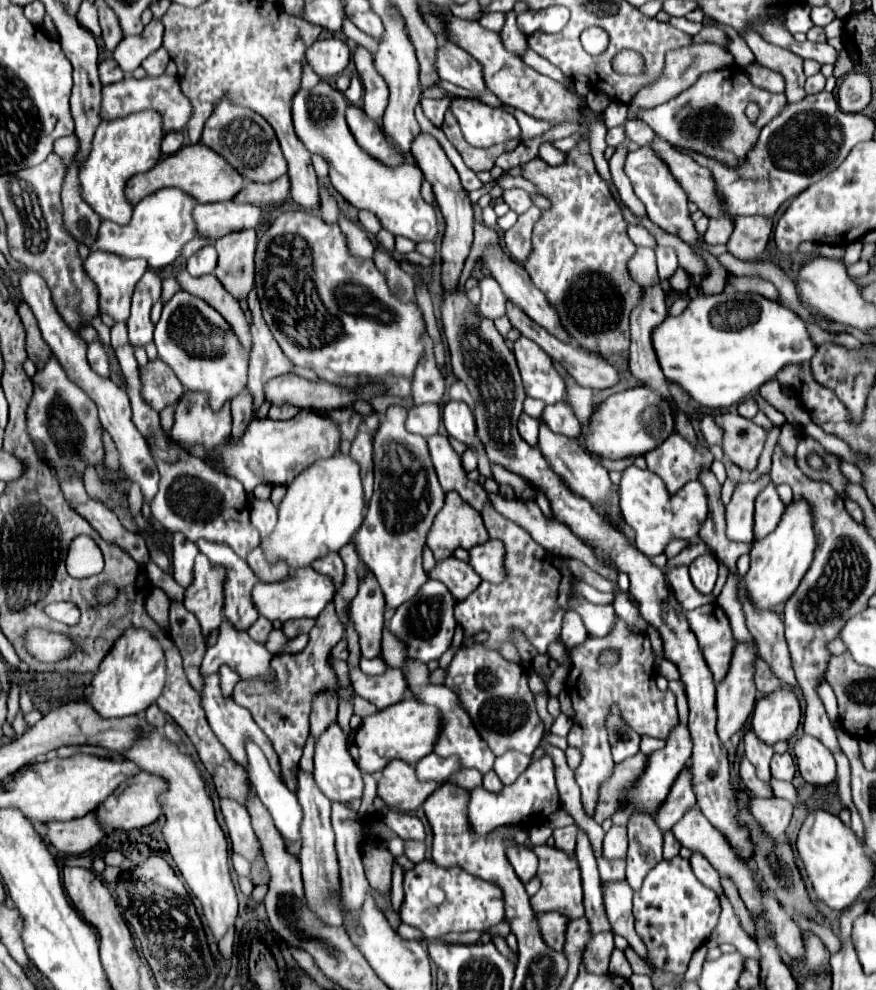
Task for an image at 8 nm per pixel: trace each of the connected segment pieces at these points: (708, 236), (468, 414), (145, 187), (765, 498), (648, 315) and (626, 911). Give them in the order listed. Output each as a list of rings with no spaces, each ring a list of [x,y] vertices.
[[[712,218],[708,224],[708,230],[704,234],[704,240],[714,246],[714,244],[726,244],[730,240],[730,234],[734,230],[732,220],[724,220],[724,218]]]
[[[450,400],[444,406],[442,412],[442,420],[444,426],[448,430],[448,434],[460,442],[464,442],[470,450],[478,452],[478,438],[476,438],[476,426],[474,426],[474,416],[472,410],[468,408],[466,402],[454,402]]]
[[[198,142],[198,144],[188,144],[182,150],[178,150],[172,156],[166,156],[164,160],[160,160],[152,170],[138,174],[136,178],[128,180],[126,186],[126,194],[128,200],[132,204],[138,204],[142,198],[146,198],[148,194],[160,190],[160,188],[180,188],[186,194],[194,194],[196,202],[208,204],[208,202],[224,202],[224,200],[232,200],[242,188],[244,188],[246,180],[244,176],[234,170],[220,154],[216,154],[212,148],[208,148],[206,144]]]
[[[768,484],[758,496],[756,496],[756,512],[754,512],[754,518],[756,518],[756,536],[758,538],[764,538],[766,534],[770,534],[782,514],[784,514],[786,506],[782,504],[778,492],[776,492],[776,484]]]
[[[654,286],[654,288],[646,288],[644,290],[644,306],[640,306],[640,310],[636,310],[636,314],[632,314],[632,326],[630,326],[630,334],[632,334],[632,346],[630,346],[630,372],[644,380],[646,386],[652,386],[654,390],[660,390],[660,394],[668,394],[670,398],[670,392],[668,392],[668,386],[664,382],[664,374],[660,370],[660,364],[658,364],[658,358],[656,358],[656,350],[652,346],[652,332],[654,328],[658,328],[664,318],[666,318],[666,304],[664,304],[664,292],[660,286]]]
[[[614,882],[612,886],[606,886],[604,890],[604,904],[606,904],[606,916],[612,924],[614,934],[620,934],[628,940],[632,950],[648,962],[648,950],[646,944],[640,940],[640,936],[634,930],[634,916],[632,916],[632,890],[626,882]]]

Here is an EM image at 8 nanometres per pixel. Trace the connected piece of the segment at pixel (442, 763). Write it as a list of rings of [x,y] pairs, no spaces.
[[[428,754],[426,758],[422,758],[416,764],[416,772],[420,780],[438,780],[438,782],[446,782],[448,776],[460,770],[460,766],[456,766],[456,762],[452,762],[452,758],[442,758],[438,754]]]

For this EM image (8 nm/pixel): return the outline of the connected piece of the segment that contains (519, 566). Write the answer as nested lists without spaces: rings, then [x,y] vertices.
[[[484,506],[480,510],[484,526],[490,534],[490,538],[498,538],[504,542],[506,554],[504,554],[504,570],[506,570],[506,580],[500,584],[490,584],[482,582],[466,600],[456,602],[454,606],[454,618],[456,624],[462,626],[464,630],[464,646],[470,648],[474,646],[474,636],[478,632],[488,632],[490,640],[482,642],[490,650],[500,650],[504,642],[514,644],[512,632],[520,630],[526,640],[540,652],[544,654],[548,646],[560,638],[562,632],[562,620],[566,612],[574,610],[582,616],[582,622],[588,630],[588,636],[606,636],[614,628],[614,618],[616,612],[612,606],[600,606],[588,602],[580,592],[578,592],[578,582],[568,566],[568,558],[554,556],[546,548],[542,548],[538,542],[532,540],[528,530],[524,530],[520,524],[512,522],[510,518],[502,516],[496,512],[492,506]]]

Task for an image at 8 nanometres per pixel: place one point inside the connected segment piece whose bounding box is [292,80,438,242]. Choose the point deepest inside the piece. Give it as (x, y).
(391, 193)

